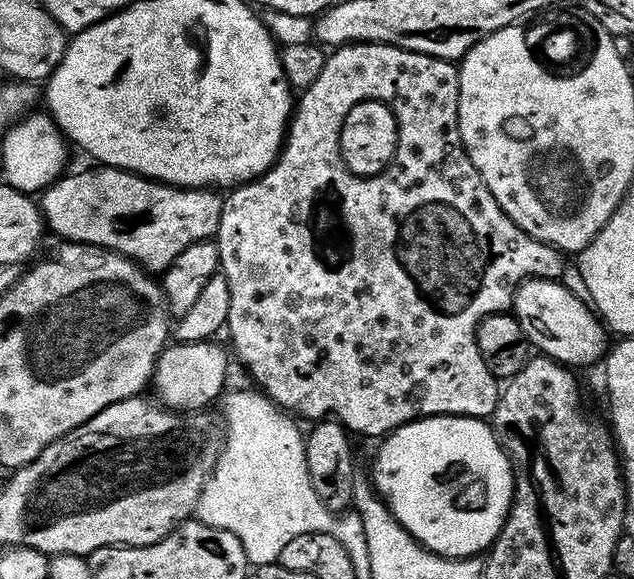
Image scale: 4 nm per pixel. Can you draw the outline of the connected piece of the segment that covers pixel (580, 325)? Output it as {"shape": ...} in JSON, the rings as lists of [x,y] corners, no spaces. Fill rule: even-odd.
{"shape":[[[529,279],[523,282],[518,291],[514,293],[514,303],[512,305],[513,315],[518,317],[520,326],[524,326],[524,334],[530,340],[531,345],[541,355],[548,356],[559,364],[565,364],[571,369],[579,370],[585,364],[594,364],[603,359],[608,352],[608,329],[601,319],[596,315],[591,305],[580,302],[572,290],[568,290],[558,280],[536,280]]]}

